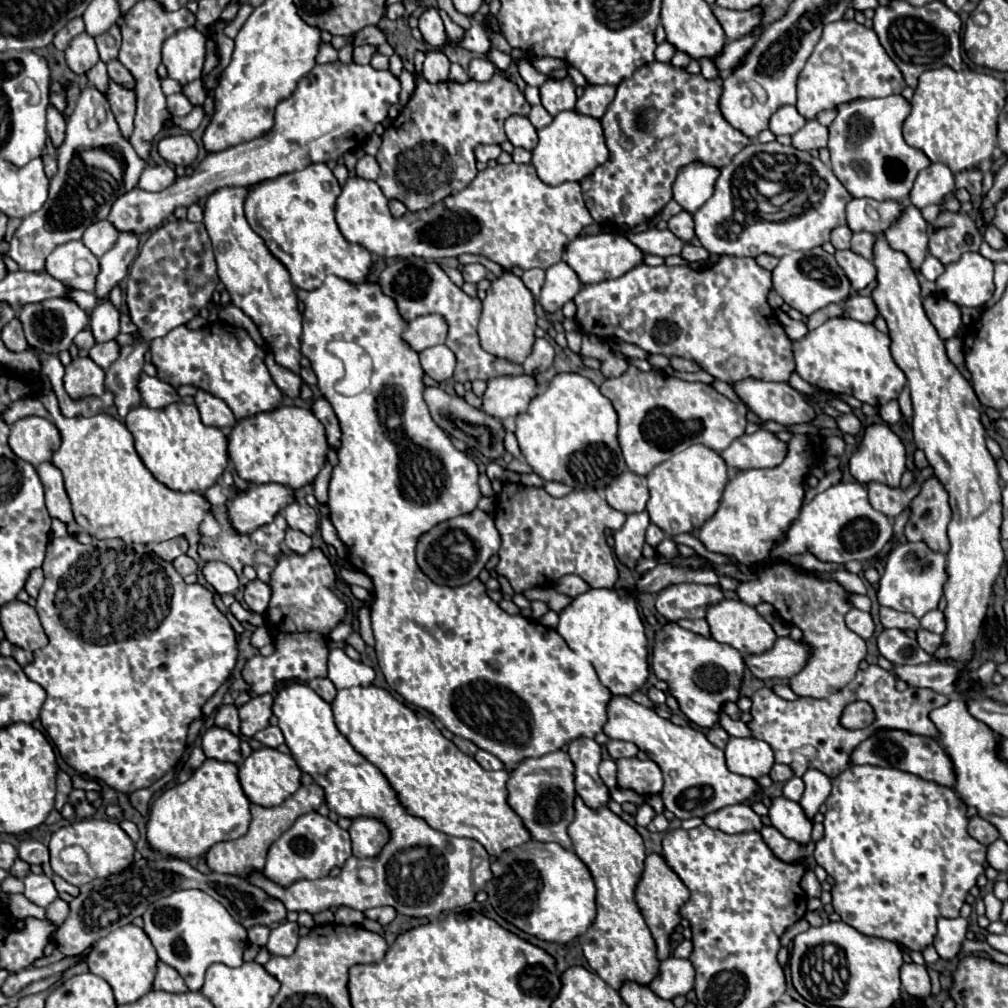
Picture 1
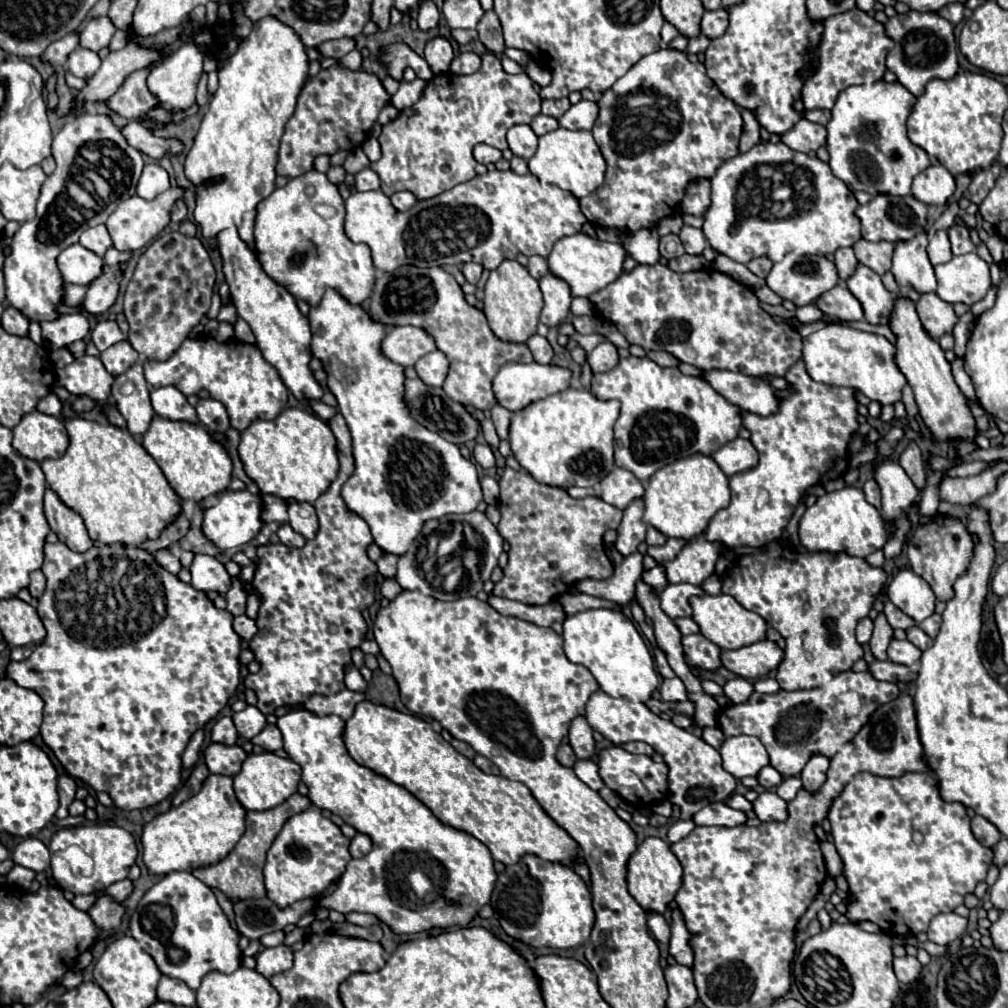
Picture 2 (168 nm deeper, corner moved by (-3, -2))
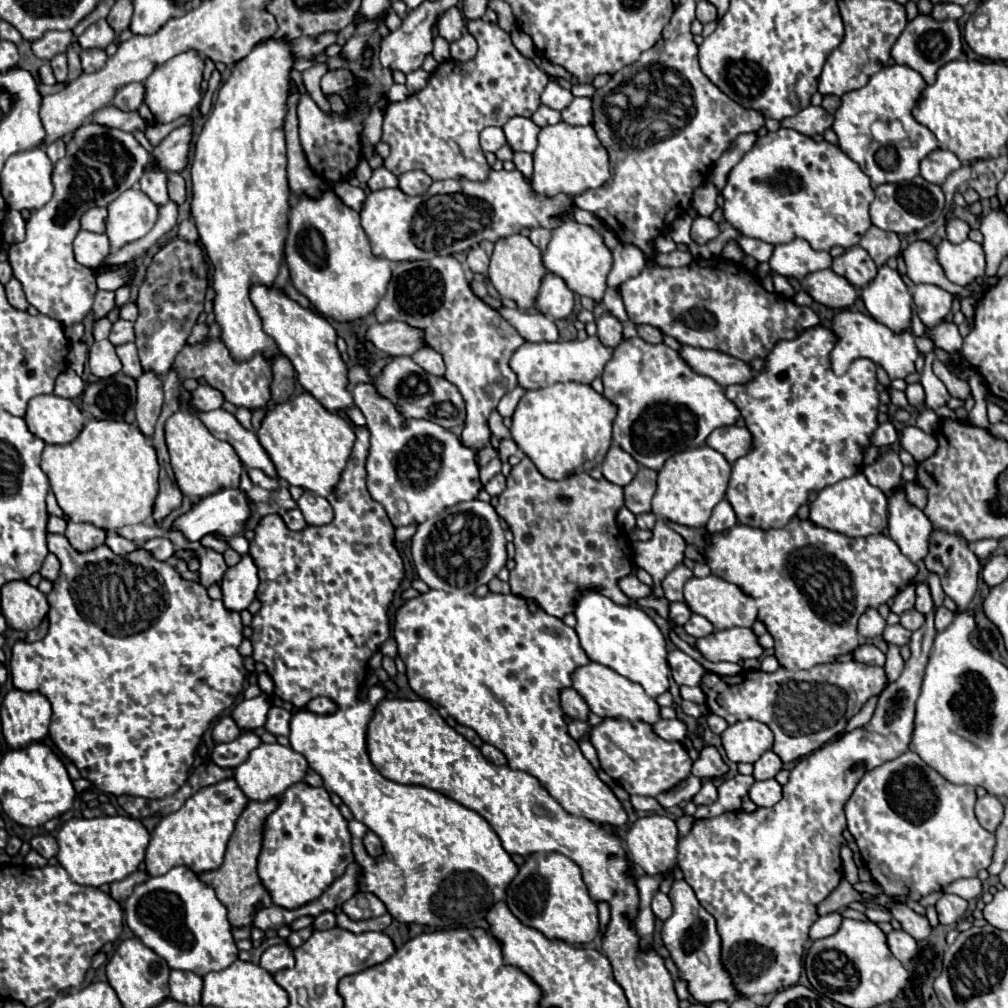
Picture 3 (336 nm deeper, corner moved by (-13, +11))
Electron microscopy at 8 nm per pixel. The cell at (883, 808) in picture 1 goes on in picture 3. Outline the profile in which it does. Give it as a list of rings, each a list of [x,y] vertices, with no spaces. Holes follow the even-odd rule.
[[[907,750],[859,780],[845,804],[847,828],[873,880],[891,898],[921,898],[959,878],[973,878],[993,862],[995,836],[975,816],[975,788],[947,782],[915,752]]]

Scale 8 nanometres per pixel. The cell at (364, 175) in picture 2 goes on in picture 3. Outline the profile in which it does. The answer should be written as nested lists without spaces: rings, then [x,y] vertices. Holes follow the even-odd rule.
[[[379,166],[373,170],[373,176],[369,178],[367,186],[371,190],[379,190],[379,188],[395,188],[397,186],[397,176],[391,174],[385,166]]]

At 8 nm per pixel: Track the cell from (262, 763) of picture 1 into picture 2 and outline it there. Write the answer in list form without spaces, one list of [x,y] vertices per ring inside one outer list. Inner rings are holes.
[[[261,753],[261,755],[249,755],[243,761],[241,771],[233,777],[233,789],[239,799],[239,803],[247,811],[267,811],[277,805],[281,805],[287,797],[291,797],[297,791],[297,783],[301,779],[301,767],[285,757],[273,755],[273,753]]]

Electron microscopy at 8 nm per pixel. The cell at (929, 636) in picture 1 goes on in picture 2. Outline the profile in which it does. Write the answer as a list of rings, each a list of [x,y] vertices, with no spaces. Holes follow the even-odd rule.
[[[917,625],[909,627],[905,633],[907,633],[907,639],[909,639],[915,647],[919,647],[921,651],[925,651],[925,649],[929,649],[929,647],[931,647],[931,641],[933,641],[933,639],[931,639],[931,637],[927,637],[927,633],[923,633]]]

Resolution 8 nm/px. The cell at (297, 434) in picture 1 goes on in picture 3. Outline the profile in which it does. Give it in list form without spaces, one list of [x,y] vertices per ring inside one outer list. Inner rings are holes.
[[[309,392],[289,398],[283,404],[273,406],[257,430],[257,438],[271,462],[275,464],[277,476],[289,486],[311,490],[319,496],[329,496],[339,482],[339,476],[351,456],[355,442],[353,424],[337,412],[329,412]]]

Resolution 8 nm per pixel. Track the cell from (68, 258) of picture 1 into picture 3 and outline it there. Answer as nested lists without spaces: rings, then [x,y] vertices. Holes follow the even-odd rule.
[[[81,230],[73,242],[75,260],[91,270],[97,270],[101,266],[109,250],[111,250],[111,244],[105,234],[93,234],[93,232]]]

